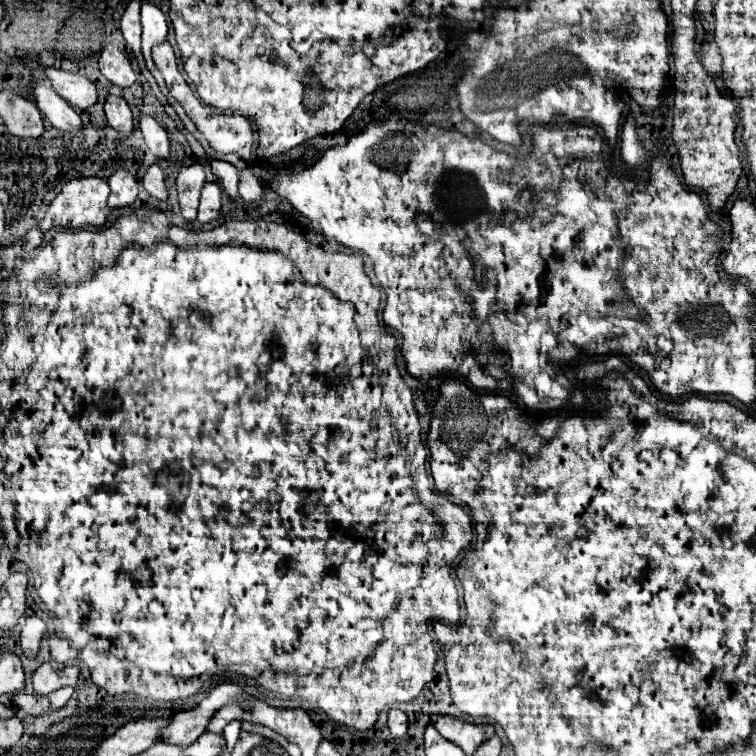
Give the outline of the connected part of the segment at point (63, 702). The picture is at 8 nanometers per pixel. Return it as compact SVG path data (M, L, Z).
M69 686L52 692L49 695L51 706L55 709L66 706L74 692L75 688Z

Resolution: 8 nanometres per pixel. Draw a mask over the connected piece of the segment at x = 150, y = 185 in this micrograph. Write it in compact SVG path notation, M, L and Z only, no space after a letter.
M158 162L150 164L148 172L142 178L142 184L144 184L146 192L150 196L154 196L156 200L166 200L168 198L168 190L166 190L166 184L164 184L164 170Z

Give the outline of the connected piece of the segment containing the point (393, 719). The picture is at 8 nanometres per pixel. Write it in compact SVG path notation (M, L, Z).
M392 708L388 712L388 728L390 728L394 738L402 738L406 734L406 728L408 728L408 718L406 716L398 716L398 714L400 714L398 708Z

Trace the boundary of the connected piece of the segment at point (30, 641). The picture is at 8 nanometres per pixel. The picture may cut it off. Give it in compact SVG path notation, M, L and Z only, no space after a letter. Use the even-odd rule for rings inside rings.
M28 616L24 620L22 632L20 632L20 646L22 646L22 652L24 652L26 658L36 658L40 642L46 634L48 634L48 626L42 618Z

